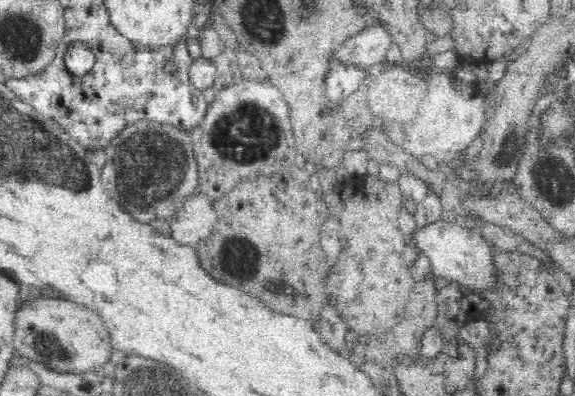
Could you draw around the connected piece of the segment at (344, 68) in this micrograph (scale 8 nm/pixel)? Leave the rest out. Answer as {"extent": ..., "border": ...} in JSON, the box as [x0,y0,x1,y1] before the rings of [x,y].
{"extent":[326,58,366,102],"border":[[[331,58],[329,72],[326,72],[327,102],[341,102],[341,98],[348,98],[366,83],[366,76],[363,69],[353,65],[344,65],[337,58]]]}

